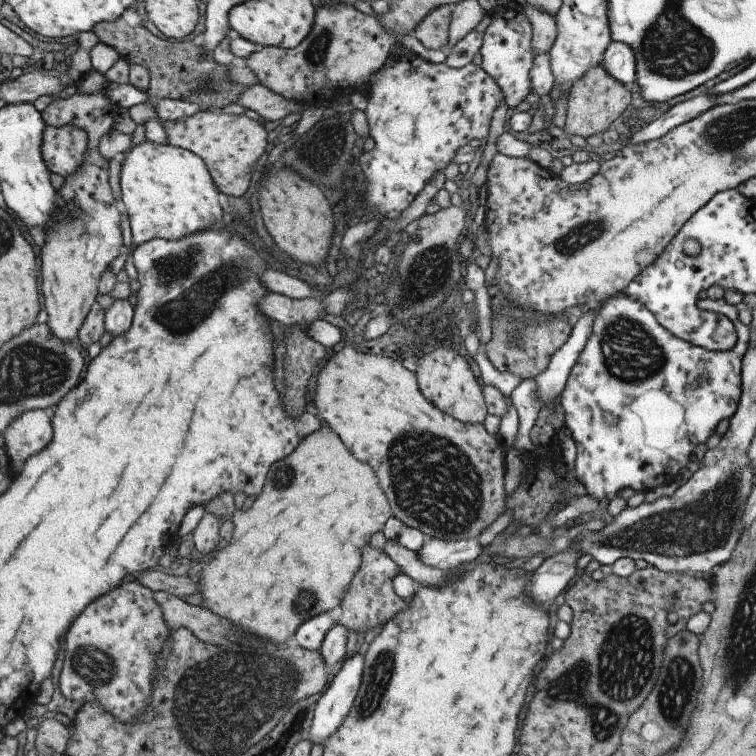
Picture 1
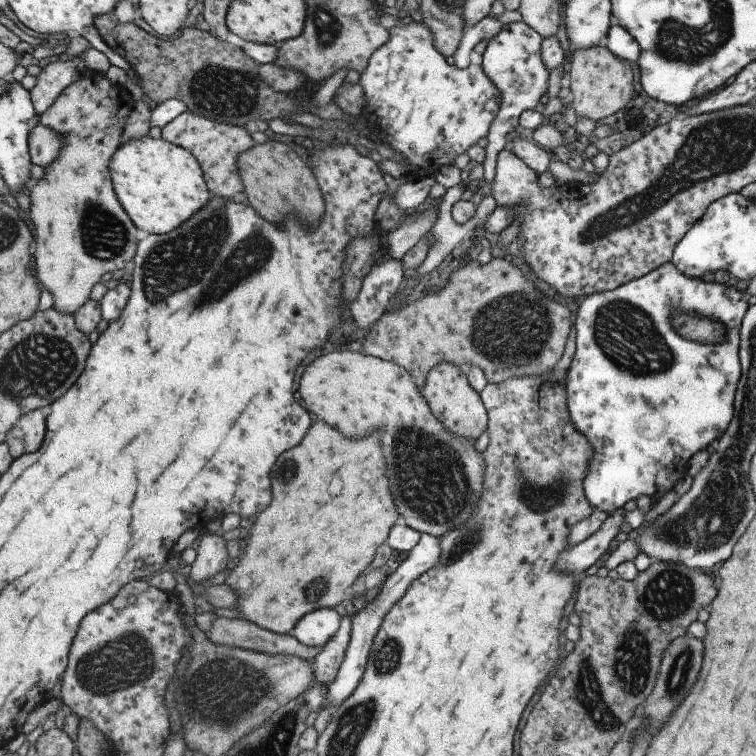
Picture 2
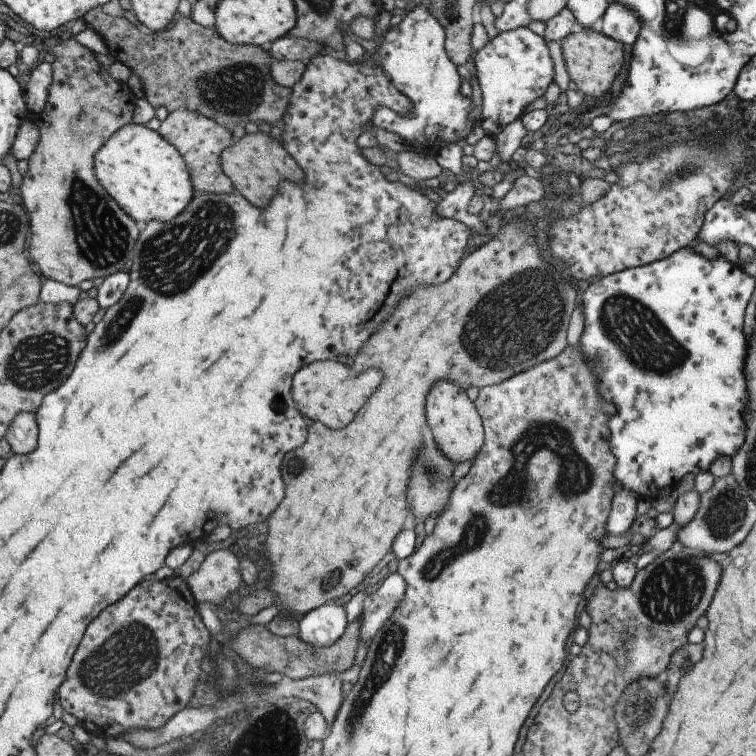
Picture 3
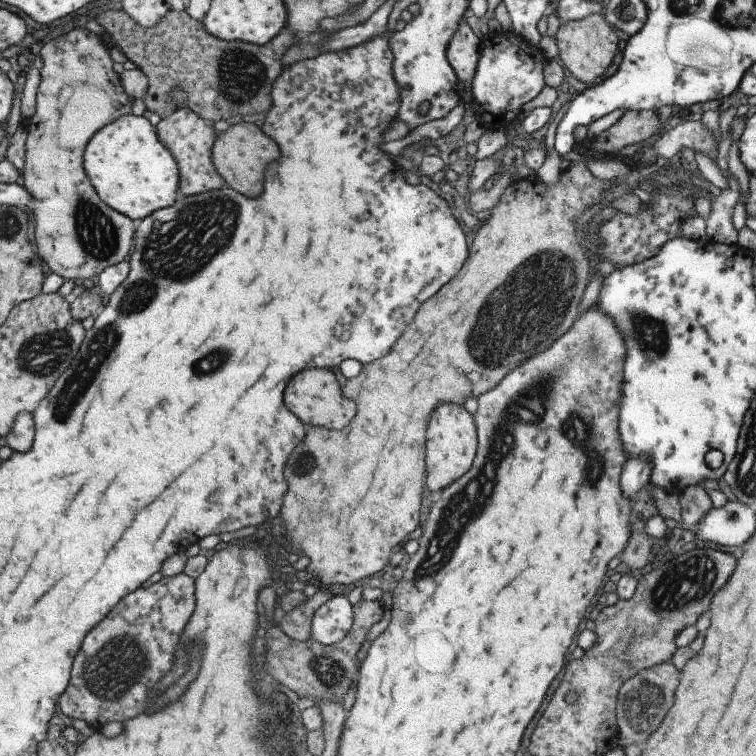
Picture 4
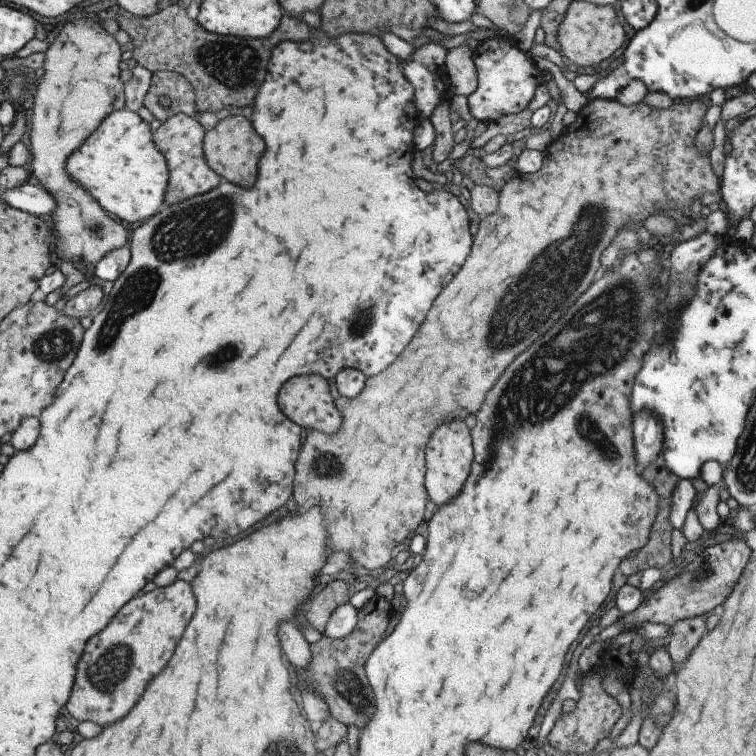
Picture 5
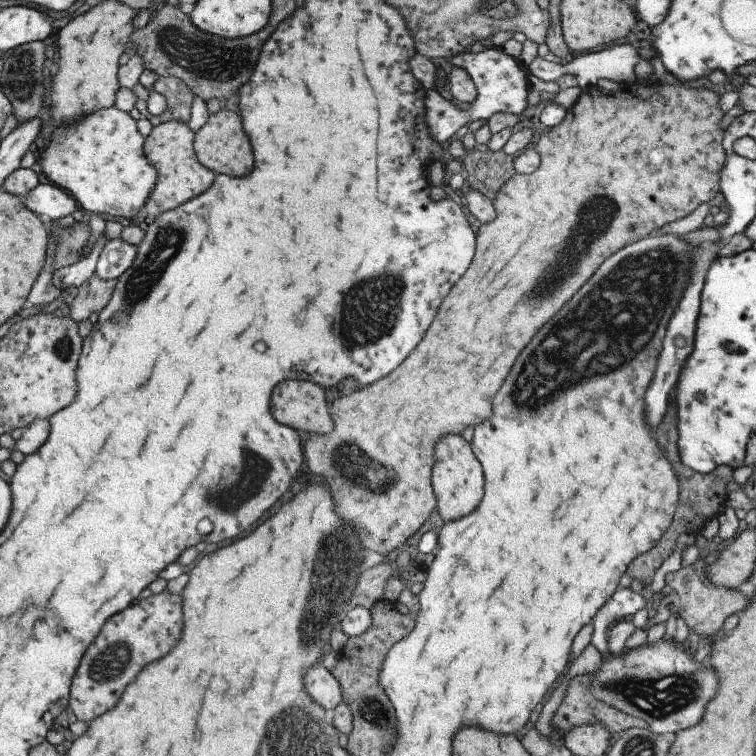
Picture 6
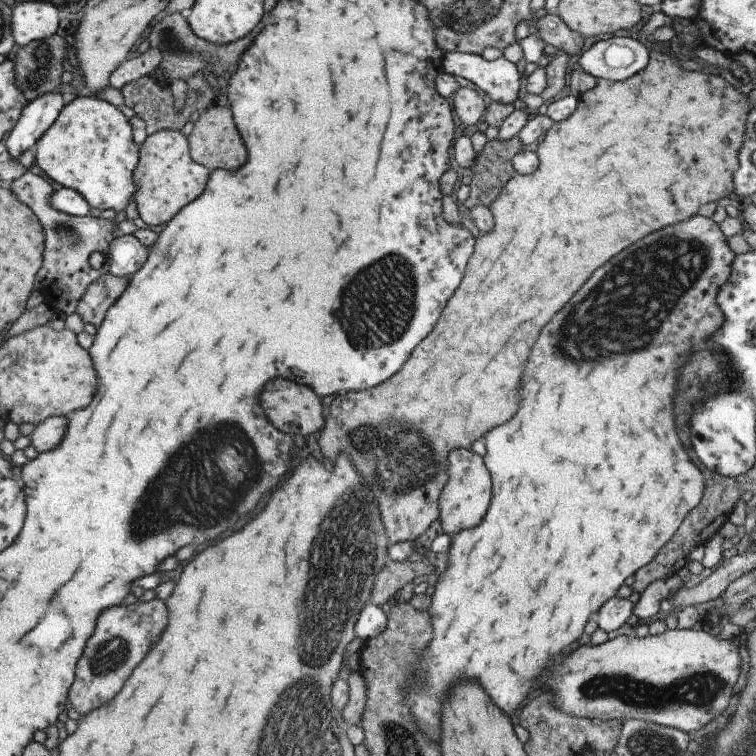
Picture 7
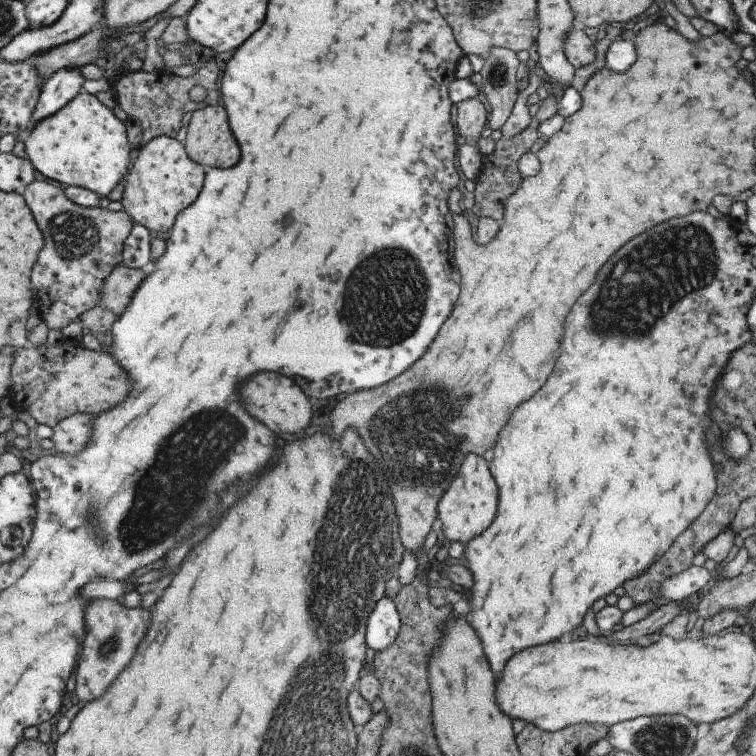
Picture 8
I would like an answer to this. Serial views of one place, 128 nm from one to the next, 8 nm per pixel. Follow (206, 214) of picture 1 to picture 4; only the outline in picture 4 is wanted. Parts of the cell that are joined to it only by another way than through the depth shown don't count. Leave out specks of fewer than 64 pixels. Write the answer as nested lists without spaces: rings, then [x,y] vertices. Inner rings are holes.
[[[121,115],[100,128],[85,145],[82,165],[97,196],[131,220],[171,206],[177,198],[176,162],[156,137],[154,126],[142,116]]]

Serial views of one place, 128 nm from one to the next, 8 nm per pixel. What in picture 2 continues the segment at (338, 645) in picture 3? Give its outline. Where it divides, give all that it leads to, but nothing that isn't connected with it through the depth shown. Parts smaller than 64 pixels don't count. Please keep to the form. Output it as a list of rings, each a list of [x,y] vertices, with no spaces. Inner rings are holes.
[[[217,618],[205,636],[216,645],[235,646],[241,650],[255,650],[266,655],[294,656],[310,663],[321,648],[301,644],[293,635],[280,635],[255,626],[247,620]]]

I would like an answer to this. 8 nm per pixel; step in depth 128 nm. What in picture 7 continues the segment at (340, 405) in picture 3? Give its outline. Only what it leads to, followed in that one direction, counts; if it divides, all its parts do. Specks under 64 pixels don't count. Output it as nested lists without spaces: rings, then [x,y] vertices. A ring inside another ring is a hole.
[[[269,380],[269,384],[261,388],[259,406],[263,408],[269,424],[279,428],[283,434],[311,434],[323,426],[319,398],[305,386],[299,386],[289,380]],[[279,390],[283,390],[283,394],[279,394]]]

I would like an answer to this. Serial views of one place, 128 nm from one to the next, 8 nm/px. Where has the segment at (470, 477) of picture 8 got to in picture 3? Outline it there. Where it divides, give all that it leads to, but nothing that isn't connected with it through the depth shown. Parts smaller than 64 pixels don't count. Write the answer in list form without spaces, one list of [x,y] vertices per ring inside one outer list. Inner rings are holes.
[[[437,382],[431,388],[425,402],[425,420],[429,424],[431,438],[435,440],[435,448],[451,461],[451,464],[469,462],[479,452],[484,439],[481,417],[467,396],[457,390],[457,386],[447,382]]]

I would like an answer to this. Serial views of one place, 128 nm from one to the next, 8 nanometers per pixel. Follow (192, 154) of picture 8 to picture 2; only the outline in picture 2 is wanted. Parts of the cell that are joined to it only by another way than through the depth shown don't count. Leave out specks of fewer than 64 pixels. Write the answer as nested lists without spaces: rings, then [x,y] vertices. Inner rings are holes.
[[[270,139],[262,144],[256,143],[251,148],[236,156],[236,171],[243,185],[247,202],[253,210],[271,224],[281,224],[283,216],[289,210],[295,210],[305,226],[317,224],[317,218],[323,212],[323,200],[319,188],[309,172],[307,164],[295,154],[286,142]],[[265,186],[269,186],[269,202],[265,202]]]

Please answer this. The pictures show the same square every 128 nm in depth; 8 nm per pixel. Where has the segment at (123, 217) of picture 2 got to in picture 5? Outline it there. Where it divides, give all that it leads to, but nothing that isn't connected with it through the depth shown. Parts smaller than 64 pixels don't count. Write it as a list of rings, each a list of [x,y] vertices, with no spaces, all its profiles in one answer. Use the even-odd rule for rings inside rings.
[[[92,17],[67,22],[61,28],[61,32],[57,34],[54,42],[44,52],[42,65],[44,71],[34,92],[31,124],[29,124],[31,129],[27,130],[25,138],[30,148],[30,175],[37,179],[37,184],[41,185],[52,196],[56,204],[56,209],[50,216],[55,220],[55,230],[60,239],[54,246],[53,253],[57,254],[61,260],[70,260],[75,267],[86,268],[93,266],[113,249],[127,244],[130,236],[130,232],[127,232],[119,222],[115,223],[113,218],[109,218],[99,204],[91,198],[91,195],[86,193],[76,182],[73,182],[64,170],[67,158],[97,128],[104,116],[124,108],[124,94],[117,64],[125,55],[119,51],[119,45],[113,35],[101,27],[100,20],[97,17]]]

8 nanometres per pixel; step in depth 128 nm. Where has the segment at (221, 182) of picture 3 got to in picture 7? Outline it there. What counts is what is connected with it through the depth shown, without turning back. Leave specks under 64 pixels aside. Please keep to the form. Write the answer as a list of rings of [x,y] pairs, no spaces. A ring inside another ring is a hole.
[[[165,129],[147,135],[138,148],[138,163],[132,176],[136,185],[136,191],[132,194],[132,201],[135,202],[139,218],[147,226],[161,227],[168,220],[171,220],[180,208],[189,204],[191,200],[195,200],[203,192],[207,176],[209,176],[209,170],[191,160],[186,136],[179,131]]]

